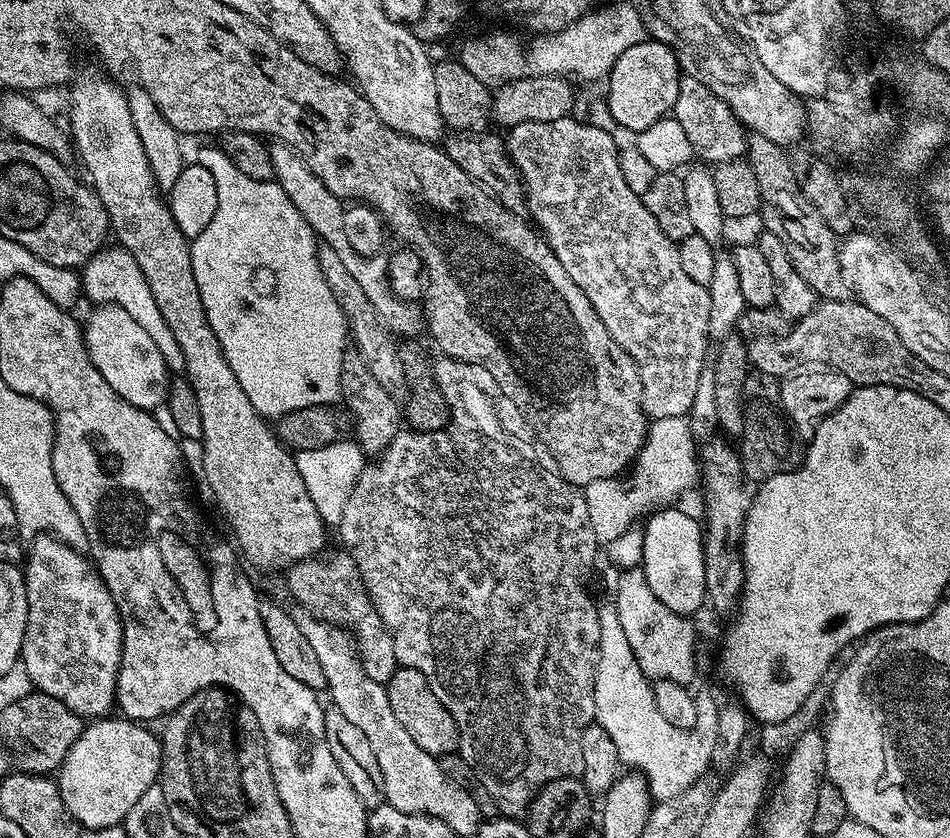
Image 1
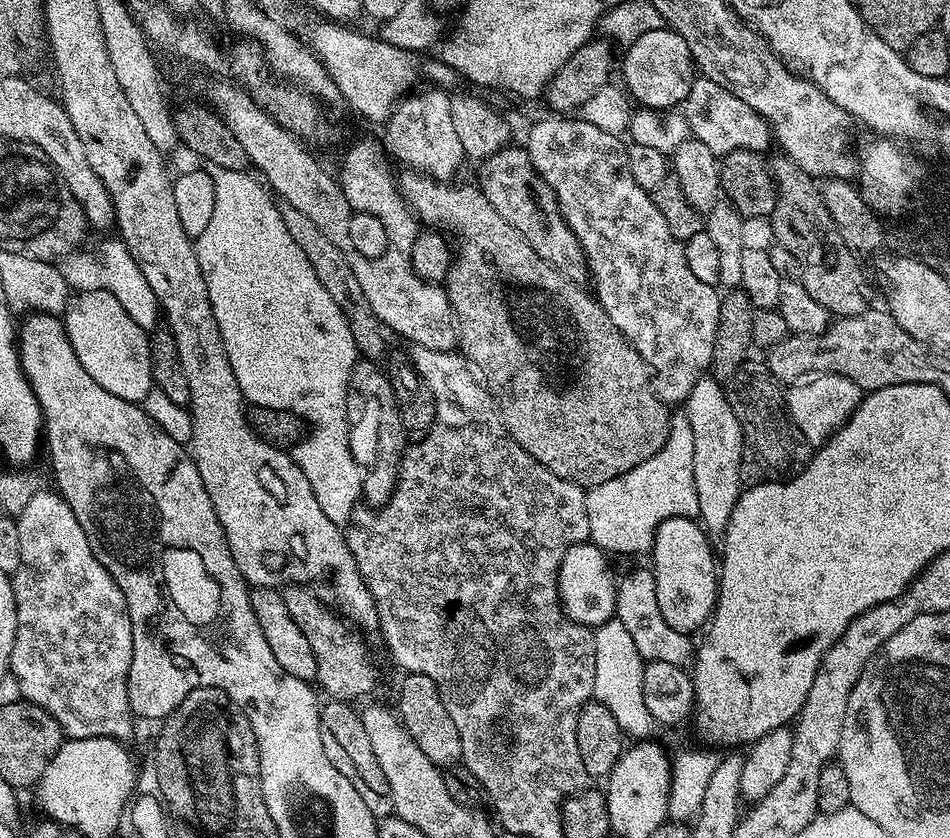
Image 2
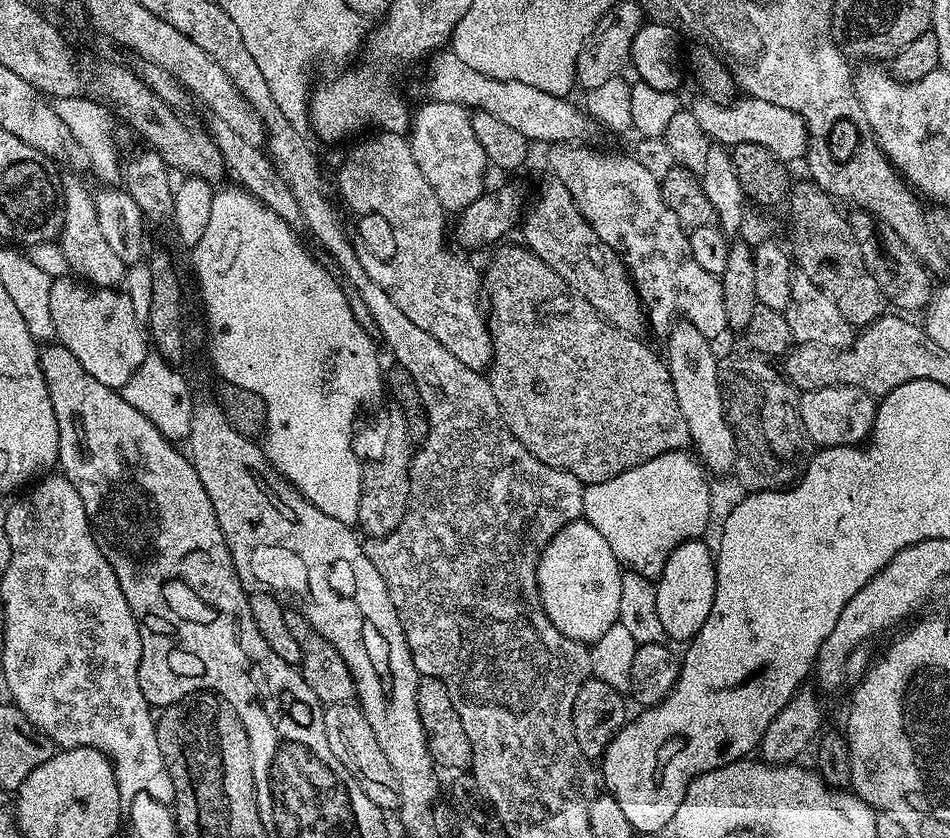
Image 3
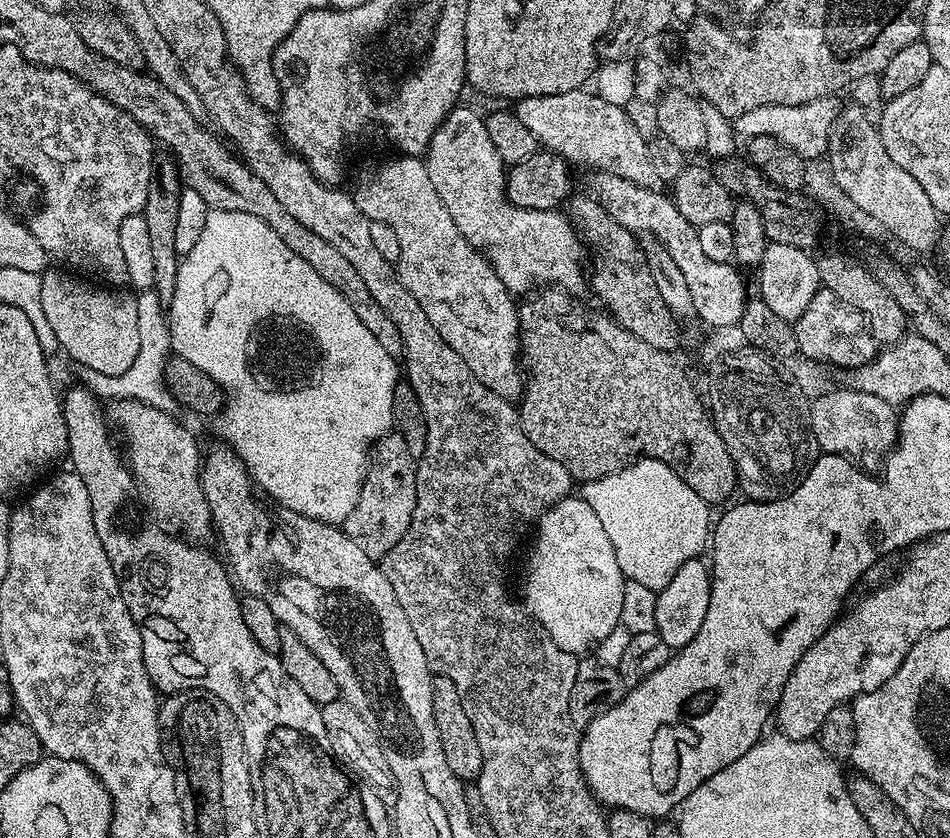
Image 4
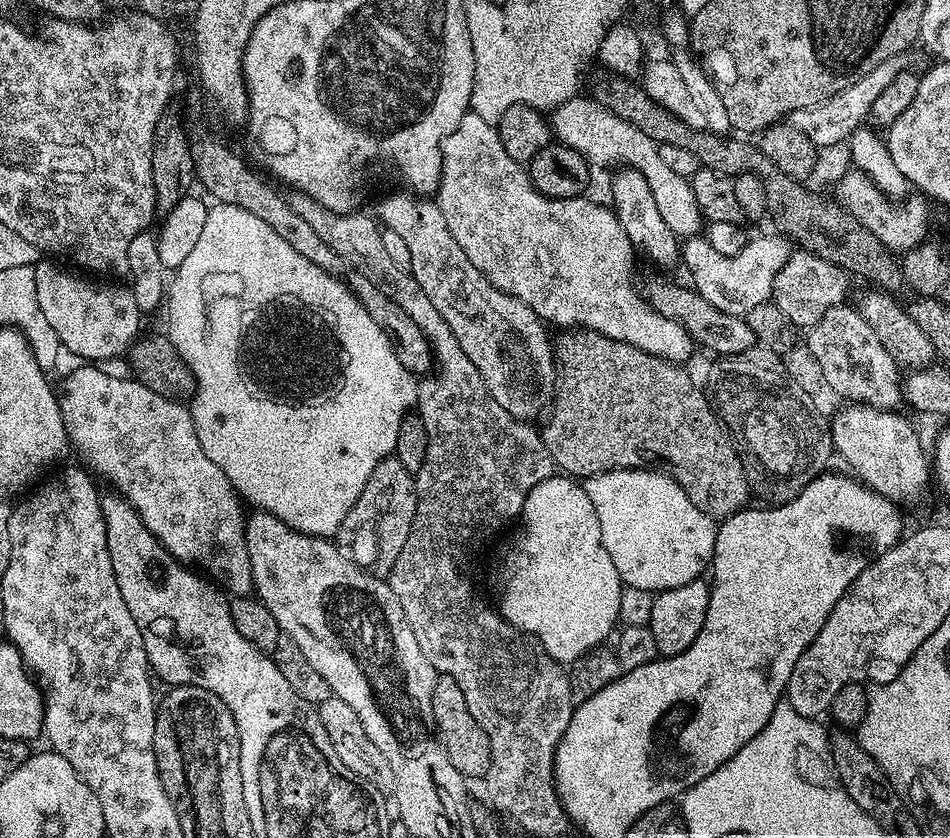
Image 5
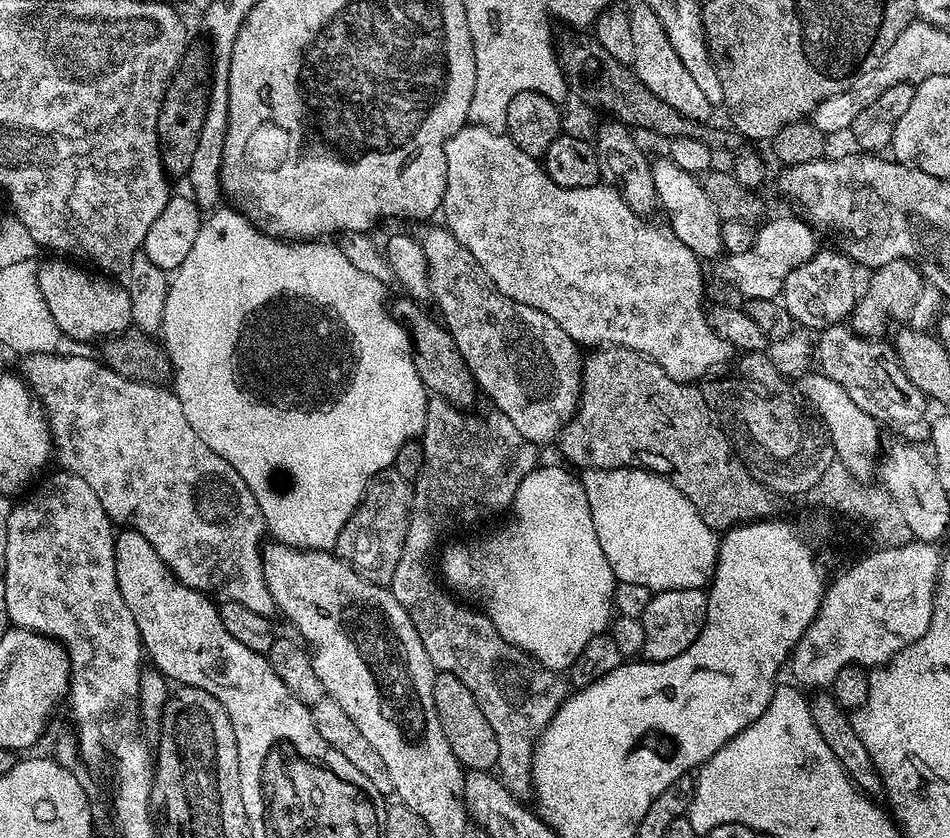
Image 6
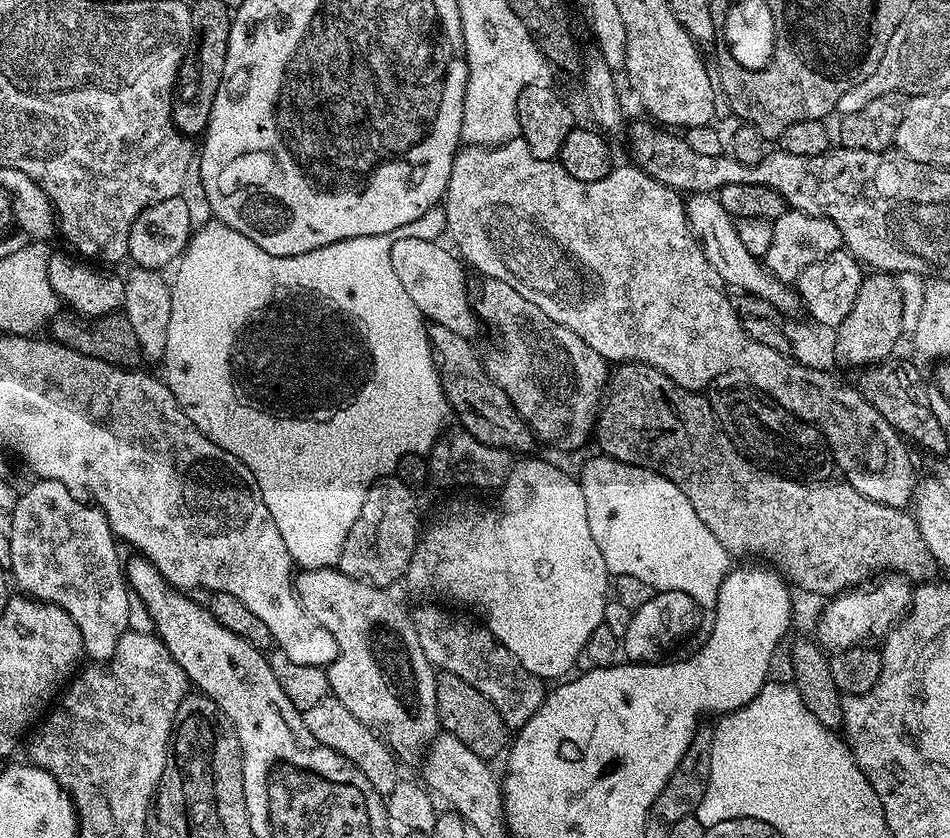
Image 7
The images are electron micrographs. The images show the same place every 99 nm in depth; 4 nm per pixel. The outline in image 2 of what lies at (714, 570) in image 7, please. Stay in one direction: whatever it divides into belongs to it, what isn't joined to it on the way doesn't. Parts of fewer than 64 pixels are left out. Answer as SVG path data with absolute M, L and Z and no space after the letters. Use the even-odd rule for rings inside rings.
M683 414L673 415L670 419L670 430L662 450L654 454L654 458L646 458L634 470L622 474L618 478L610 478L610 482L602 482L598 486L587 489L586 518L590 518L591 543L604 549L609 554L617 552L620 556L636 556L639 552L651 553L652 543L656 537L658 526L675 516L699 517L698 490L694 490L694 433L690 431L690 418Z

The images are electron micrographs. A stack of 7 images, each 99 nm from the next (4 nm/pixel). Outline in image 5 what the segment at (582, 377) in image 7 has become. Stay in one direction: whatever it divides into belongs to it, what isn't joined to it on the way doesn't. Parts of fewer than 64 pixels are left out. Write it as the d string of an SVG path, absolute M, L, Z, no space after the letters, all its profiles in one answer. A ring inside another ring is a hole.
M399 191L377 206L379 223L406 242L406 250L412 255L413 278L426 290L426 298L434 302L446 326L454 330L458 346L474 362L474 370L478 370L494 402L514 418L535 421L535 416L551 405L558 387L558 361L545 321L526 302L495 288L466 258L466 250L454 242L435 199Z

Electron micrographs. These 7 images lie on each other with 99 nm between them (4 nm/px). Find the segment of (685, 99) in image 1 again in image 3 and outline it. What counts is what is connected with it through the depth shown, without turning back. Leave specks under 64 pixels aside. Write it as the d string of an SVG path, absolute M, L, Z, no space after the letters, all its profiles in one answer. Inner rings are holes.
M707 98L699 99L690 104L690 110L694 118L698 118L698 126L702 126L709 141L725 146L754 142L758 146L766 146L766 150L770 150L778 159L785 162L805 159L809 135L800 113L757 98L736 98L727 104L719 104Z

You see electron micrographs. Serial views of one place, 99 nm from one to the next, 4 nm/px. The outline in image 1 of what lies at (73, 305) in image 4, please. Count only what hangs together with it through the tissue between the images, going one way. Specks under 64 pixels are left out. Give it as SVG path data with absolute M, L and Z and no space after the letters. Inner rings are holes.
M101 304L91 310L88 321L85 319L82 324L86 350L90 354L90 362L94 362L98 374L106 378L110 390L126 398L126 402L145 410L163 405L168 398L170 365L153 338L117 305Z

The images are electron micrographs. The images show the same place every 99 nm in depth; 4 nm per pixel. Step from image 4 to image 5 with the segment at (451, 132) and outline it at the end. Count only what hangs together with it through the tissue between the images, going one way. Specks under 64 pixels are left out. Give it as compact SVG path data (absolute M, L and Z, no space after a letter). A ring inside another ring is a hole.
M470 110L458 122L458 130L444 139L440 149L440 213L446 218L446 226L450 226L450 234L454 234L454 242L466 250L466 258L478 266L495 288L526 302L549 325L561 324L564 330L591 330L663 360L685 362L691 358L692 335L677 320L656 311L641 290L632 285L634 245L607 203L595 204L587 195L550 198L542 194L528 177L527 167L506 150L497 125L478 118Z

